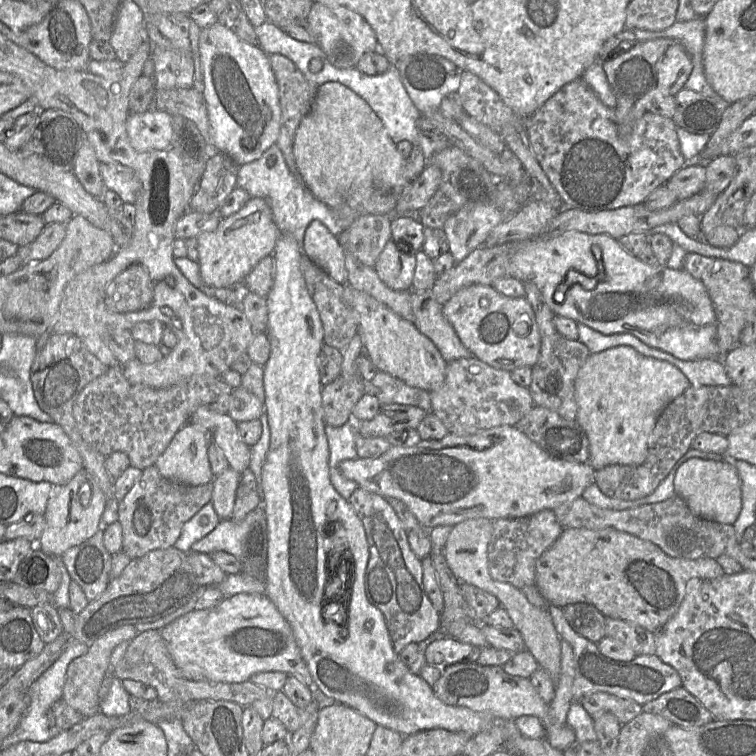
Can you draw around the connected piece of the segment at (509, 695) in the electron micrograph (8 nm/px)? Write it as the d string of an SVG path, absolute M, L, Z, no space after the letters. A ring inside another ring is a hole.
M472 662L447 667L426 664L418 675L446 705L465 707L504 721L513 721L524 715L535 716L542 721L548 716L549 704L541 699L530 678L509 675L502 666L483 666Z

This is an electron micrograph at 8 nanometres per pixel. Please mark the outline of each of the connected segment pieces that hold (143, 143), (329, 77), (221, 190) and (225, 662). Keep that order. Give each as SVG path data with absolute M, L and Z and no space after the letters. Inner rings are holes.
M154 108L137 114L129 113L126 132L130 144L137 151L165 150L172 143L172 117Z
M326 55L324 59L319 60L323 62L319 72L314 71L314 73L306 74L308 78L315 78L314 83L316 86L326 82L339 82L353 90L370 105L382 120L387 133L396 145L402 140L407 140L413 145L420 146L426 160L426 165L428 165L428 161L435 154L452 145L445 135L427 137L419 132L417 121L421 113L410 99L401 81L396 63L390 63L389 69L382 74L367 75L362 73L357 67L347 69L335 67Z
M226 154L213 155L191 197L189 211L205 214L216 212L236 188L239 167Z
M239 593L226 597L213 608L193 609L163 627L159 633L175 664L189 673L201 673L215 681L239 683L250 680L258 672L280 671L307 685L314 696L316 685L303 660L293 630L266 594Z

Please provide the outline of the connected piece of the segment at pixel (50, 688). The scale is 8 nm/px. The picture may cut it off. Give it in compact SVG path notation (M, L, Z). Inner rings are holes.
M70 641L58 659L34 682L32 682L32 684L27 688L29 705L16 729L3 739L1 743L1 750L22 741L43 743L51 738L49 732L50 726L48 724L48 712L50 711L51 706L63 696L66 672L69 664L74 659L85 655L89 649L89 646L90 645L79 641Z

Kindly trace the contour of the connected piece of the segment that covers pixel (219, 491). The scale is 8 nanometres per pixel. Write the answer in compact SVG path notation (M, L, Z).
M228 467L213 480L212 502L221 520L230 519L242 474Z

